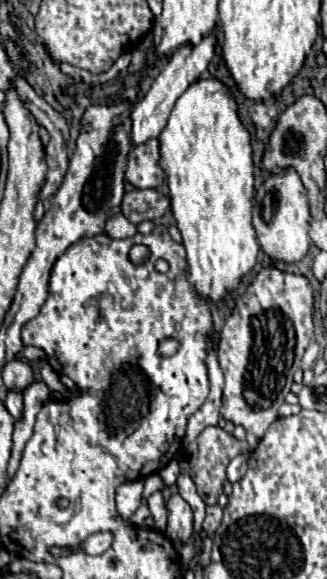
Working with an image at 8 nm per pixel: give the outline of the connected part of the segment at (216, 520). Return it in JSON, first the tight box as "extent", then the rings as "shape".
{"extent":[203,505,223,537],"shape":[[[219,505],[207,507],[207,517],[205,517],[205,521],[203,521],[203,531],[205,531],[209,537],[215,535],[215,531],[217,531],[217,527],[219,527],[219,523],[221,523],[221,515],[223,515],[223,511],[221,511]]]}

